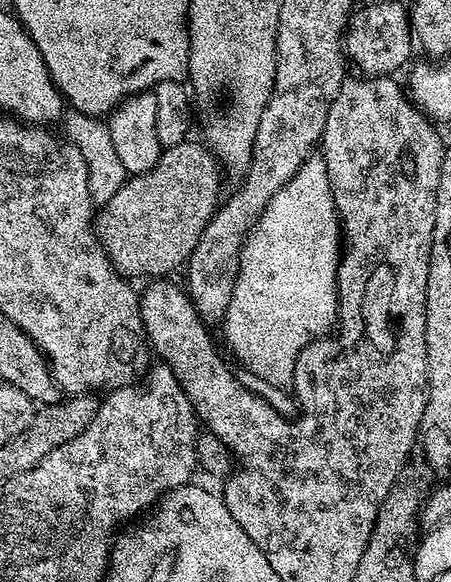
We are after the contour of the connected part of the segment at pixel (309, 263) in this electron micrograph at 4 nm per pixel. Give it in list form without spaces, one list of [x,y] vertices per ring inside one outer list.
[[[314,156],[307,159],[286,186],[279,188],[256,219],[245,247],[241,263],[223,319],[225,342],[233,349],[240,365],[268,384],[288,387],[293,380],[299,352],[314,338],[324,338],[336,327],[337,320],[337,263],[343,253],[343,231],[331,184],[327,178],[327,164]]]

